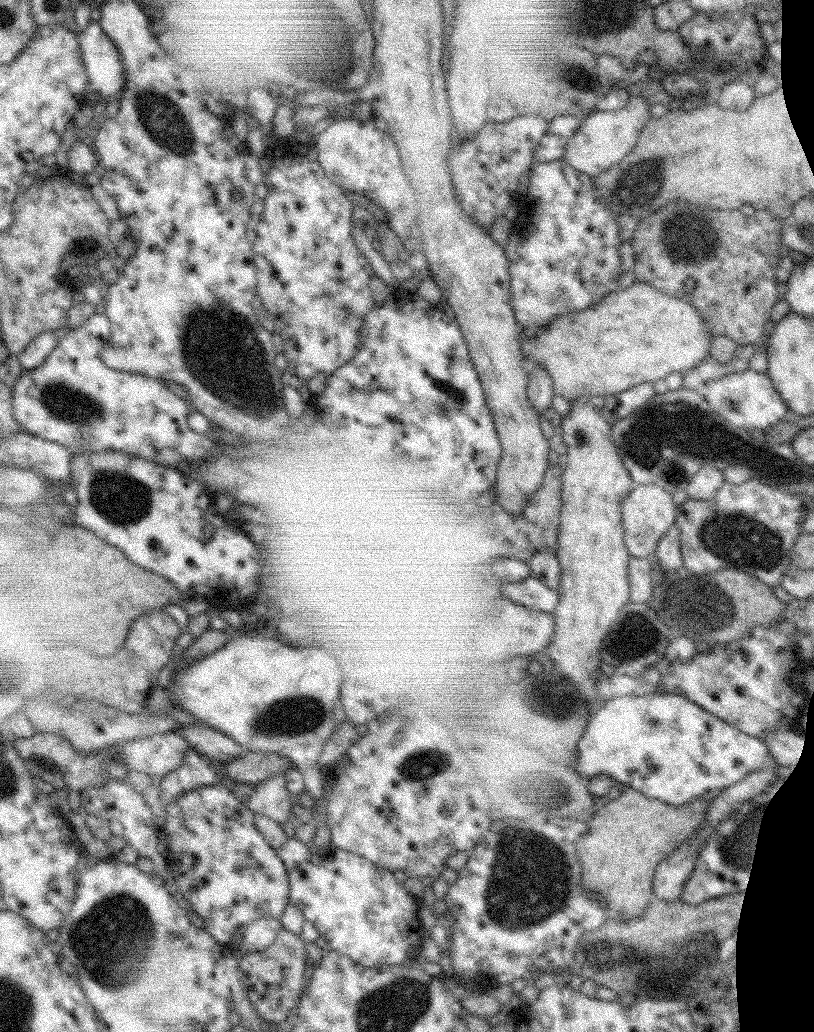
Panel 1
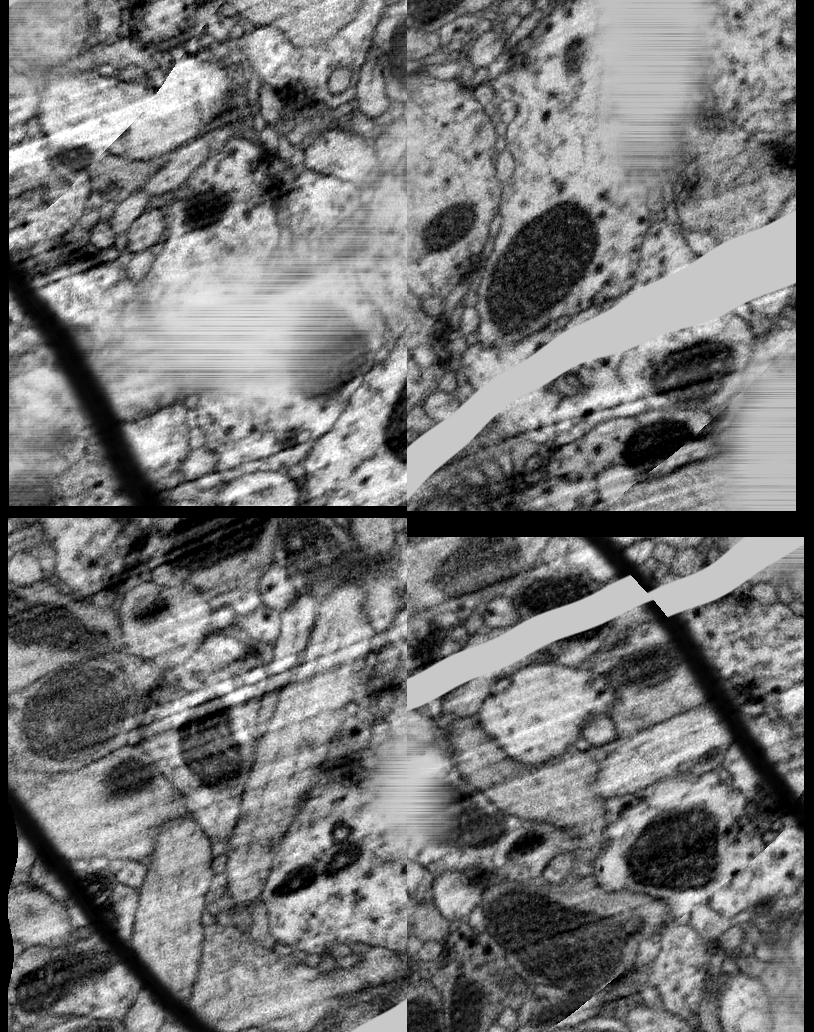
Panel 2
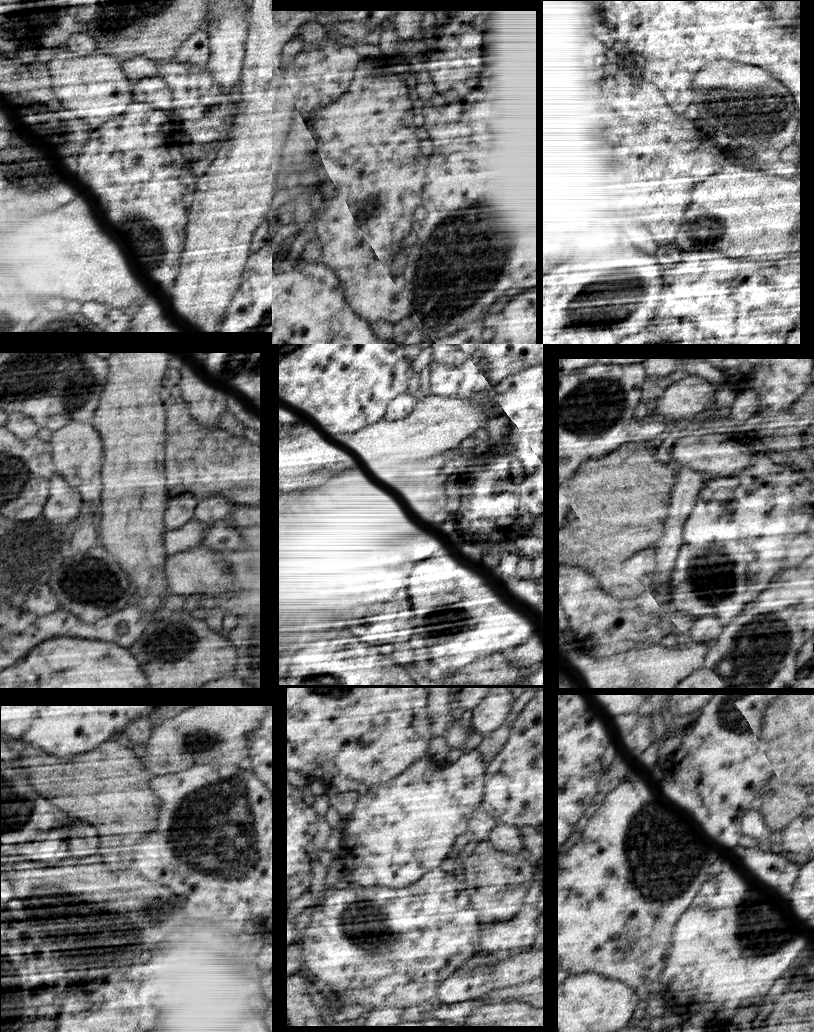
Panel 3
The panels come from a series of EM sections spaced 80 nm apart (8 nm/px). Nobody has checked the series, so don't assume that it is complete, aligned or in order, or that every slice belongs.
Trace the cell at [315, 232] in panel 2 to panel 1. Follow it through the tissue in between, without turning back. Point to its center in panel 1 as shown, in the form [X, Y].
[117, 800]

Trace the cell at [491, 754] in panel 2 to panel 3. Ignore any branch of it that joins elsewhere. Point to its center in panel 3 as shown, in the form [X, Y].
[109, 788]

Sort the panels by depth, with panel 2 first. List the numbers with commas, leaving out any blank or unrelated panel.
2, 3, 1

